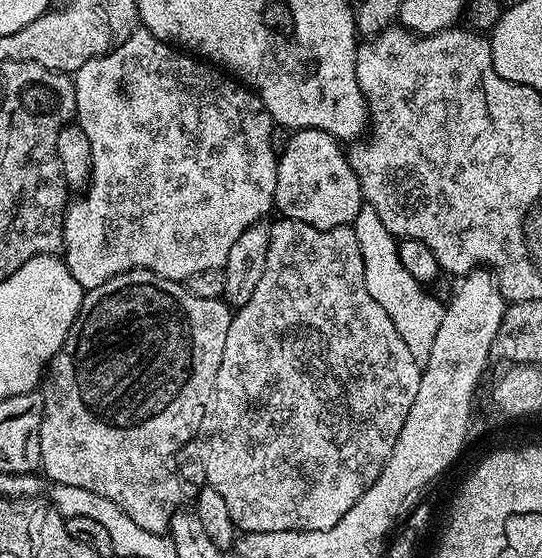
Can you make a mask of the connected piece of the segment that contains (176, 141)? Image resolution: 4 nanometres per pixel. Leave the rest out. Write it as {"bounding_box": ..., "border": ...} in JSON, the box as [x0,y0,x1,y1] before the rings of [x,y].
{"bounding_box":[61,27,277,291],"border":[[[139,27],[139,28],[136,28],[136,30],[135,30],[135,32],[134,32],[134,33],[132,33],[132,35],[131,35],[131,37],[130,37],[130,38],[129,38],[129,39],[128,39],[128,41],[126,41],[126,42],[125,42],[125,43],[123,43],[123,44],[121,44],[121,45],[119,45],[119,46],[117,46],[117,47],[116,47],[116,48],[115,48],[115,49],[113,49],[113,50],[111,50],[111,51],[110,51],[110,53],[107,53],[107,54],[106,54],[106,55],[104,55],[104,56],[101,56],[101,57],[94,57],[94,58],[93,58],[93,59],[89,59],[89,60],[88,60],[88,61],[87,61],[87,62],[85,62],[85,64],[83,64],[83,65],[82,65],[82,66],[81,66],[81,67],[80,67],[80,69],[78,69],[78,70],[77,70],[77,72],[76,72],[76,73],[75,73],[75,74],[74,74],[74,75],[73,75],[73,80],[74,80],[74,83],[75,83],[75,117],[76,117],[76,118],[77,118],[77,124],[79,124],[79,126],[81,126],[81,128],[83,128],[83,130],[84,130],[84,131],[85,131],[85,135],[89,135],[89,147],[93,147],[93,171],[92,171],[92,172],[91,172],[91,183],[90,183],[90,185],[88,185],[88,186],[87,186],[87,188],[86,188],[86,190],[85,190],[85,196],[87,196],[87,198],[85,198],[85,199],[84,199],[84,201],[75,201],[75,200],[72,200],[72,201],[71,201],[71,202],[70,202],[70,204],[68,204],[68,206],[67,206],[67,213],[66,213],[66,215],[65,215],[65,216],[64,216],[64,217],[63,217],[63,247],[62,247],[62,253],[61,253],[61,256],[62,256],[62,258],[63,258],[63,260],[64,260],[64,261],[66,261],[66,262],[67,262],[67,266],[68,266],[68,267],[69,267],[69,271],[70,271],[70,272],[71,272],[71,274],[72,274],[72,275],[73,275],[73,279],[77,279],[77,283],[81,283],[81,287],[82,287],[82,288],[83,288],[83,290],[84,290],[84,291],[86,291],[86,290],[88,290],[88,289],[92,289],[92,288],[93,288],[93,287],[101,287],[101,283],[105,283],[105,282],[106,282],[106,281],[108,281],[108,280],[109,280],[109,279],[113,279],[113,278],[114,278],[114,277],[115,277],[115,276],[116,276],[116,275],[118,275],[118,274],[119,274],[119,273],[128,273],[128,272],[129,272],[129,271],[133,271],[133,270],[134,270],[134,269],[148,269],[148,270],[149,270],[149,271],[153,271],[153,272],[154,272],[154,273],[156,273],[156,274],[157,274],[157,275],[161,275],[161,276],[162,276],[162,277],[164,277],[164,278],[165,278],[165,279],[169,279],[169,280],[170,280],[170,281],[177,281],[177,282],[180,282],[180,283],[183,283],[183,282],[186,282],[186,280],[187,280],[187,278],[188,278],[188,277],[192,277],[192,276],[193,276],[193,275],[197,275],[197,274],[198,274],[198,273],[200,273],[200,272],[201,272],[201,271],[209,271],[209,270],[210,270],[210,269],[217,269],[217,270],[222,270],[222,268],[223,268],[223,265],[224,265],[224,264],[225,264],[225,263],[226,263],[226,262],[227,262],[227,260],[228,260],[228,259],[229,259],[229,250],[231,250],[231,248],[233,248],[233,243],[237,243],[237,239],[241,239],[241,235],[245,235],[245,231],[246,231],[246,230],[247,230],[247,229],[248,229],[248,228],[249,228],[249,227],[250,227],[250,226],[251,226],[251,225],[256,225],[256,223],[257,223],[257,222],[259,222],[259,221],[262,221],[262,220],[264,220],[264,218],[266,218],[266,217],[267,217],[267,216],[268,216],[268,215],[267,215],[267,214],[266,214],[266,213],[267,213],[267,212],[269,212],[269,211],[270,211],[270,212],[272,212],[272,209],[273,209],[273,206],[274,206],[274,204],[275,204],[275,188],[276,188],[276,187],[277,187],[277,154],[275,154],[275,152],[274,152],[274,151],[273,151],[273,147],[272,147],[272,146],[271,146],[271,127],[272,127],[272,124],[273,124],[273,122],[272,122],[272,120],[271,120],[271,116],[269,116],[269,114],[268,114],[268,113],[267,113],[267,108],[265,108],[265,106],[264,106],[264,105],[263,105],[263,100],[261,100],[261,98],[259,98],[259,94],[258,94],[258,92],[255,92],[255,91],[252,91],[252,90],[250,90],[250,89],[248,89],[248,88],[247,88],[247,86],[246,86],[246,85],[244,85],[244,84],[242,84],[242,83],[240,83],[240,82],[239,82],[239,81],[238,81],[238,80],[236,80],[236,78],[235,78],[235,77],[234,77],[234,76],[231,76],[231,75],[228,75],[228,74],[227,74],[227,73],[226,73],[226,72],[224,72],[224,70],[222,70],[222,69],[220,69],[220,68],[218,68],[218,67],[216,67],[216,66],[214,66],[214,65],[212,65],[212,64],[210,64],[210,63],[208,63],[208,62],[207,62],[207,61],[206,61],[206,60],[203,60],[203,59],[200,59],[200,58],[199,58],[199,57],[198,57],[198,56],[195,56],[195,55],[192,55],[192,54],[190,54],[190,53],[188,53],[188,52],[186,52],[186,51],[180,51],[180,50],[179,50],[179,49],[178,49],[178,48],[176,48],[176,46],[175,46],[175,45],[174,45],[174,44],[171,44],[171,43],[168,43],[168,42],[165,42],[165,41],[163,41],[163,40],[159,40],[159,39],[157,39],[157,38],[156,38],[156,37],[155,37],[155,36],[153,36],[153,35],[152,35],[152,33],[151,33],[151,32],[149,32],[149,31],[148,31],[148,30],[147,30],[147,29],[144,29],[144,28],[142,28],[142,27]]]}

